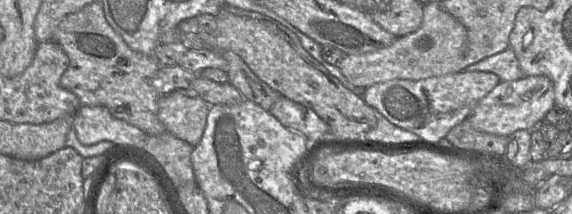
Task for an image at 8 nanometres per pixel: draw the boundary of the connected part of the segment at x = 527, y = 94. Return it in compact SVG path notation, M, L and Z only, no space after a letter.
M526 76L514 81L501 81L476 105L469 120L479 132L509 137L518 130L537 128L554 105L553 82L546 76Z

